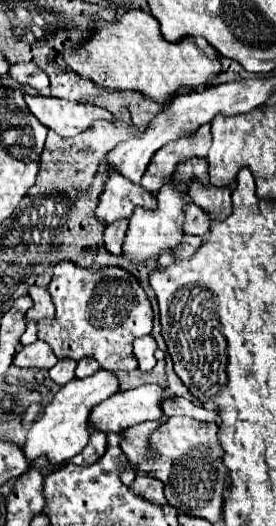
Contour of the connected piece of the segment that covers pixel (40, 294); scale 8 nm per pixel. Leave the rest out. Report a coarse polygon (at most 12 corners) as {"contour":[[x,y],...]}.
{"contour":[[31,286],[33,308],[27,322],[53,318],[55,306],[45,288]]}

